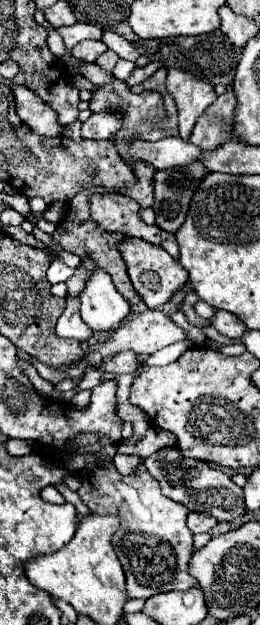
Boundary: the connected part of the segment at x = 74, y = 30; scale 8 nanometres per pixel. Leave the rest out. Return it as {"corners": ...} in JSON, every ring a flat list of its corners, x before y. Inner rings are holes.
{"corners":[[75,23,69,27,57,27,55,31,63,37,63,43,67,49,73,49,79,41,85,41,85,39,101,39,101,29,95,25,89,25,89,23]]}

